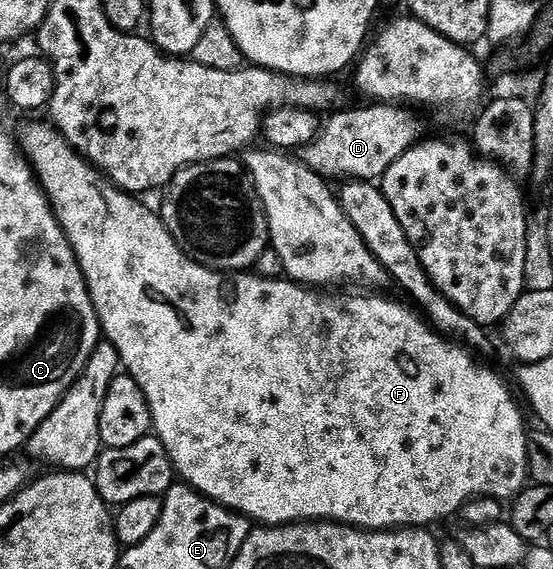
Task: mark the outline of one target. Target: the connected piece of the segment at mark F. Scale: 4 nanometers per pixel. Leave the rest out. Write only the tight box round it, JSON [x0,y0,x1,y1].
[23,122,531,531]

